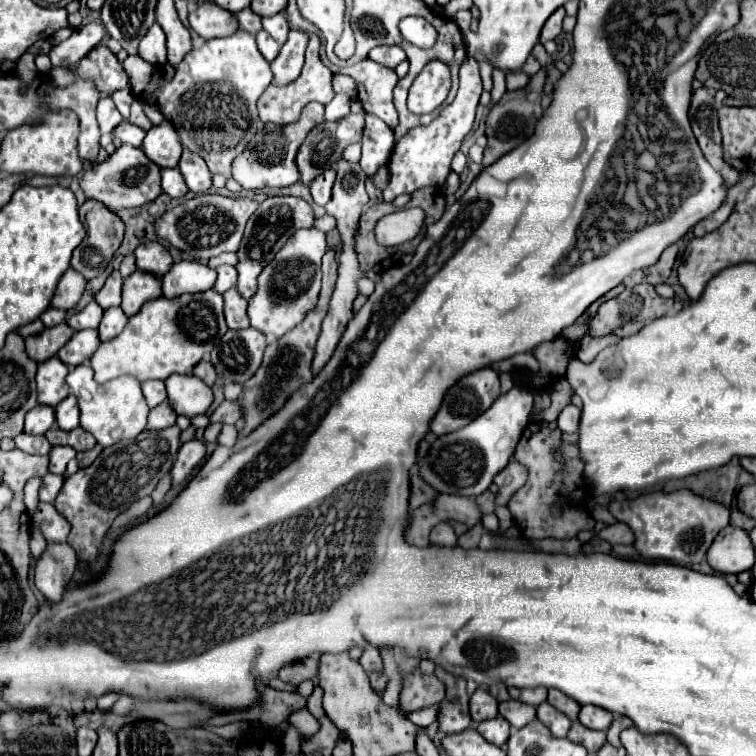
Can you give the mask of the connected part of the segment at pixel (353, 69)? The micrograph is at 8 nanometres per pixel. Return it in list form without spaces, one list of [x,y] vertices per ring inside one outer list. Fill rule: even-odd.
[[[322,60],[334,74],[348,74],[358,84],[360,100],[364,102],[364,110],[382,118],[390,128],[398,126],[398,114],[392,102],[392,90],[398,82],[398,76],[392,68],[384,68],[370,60],[352,64],[348,68],[338,68],[328,60]]]

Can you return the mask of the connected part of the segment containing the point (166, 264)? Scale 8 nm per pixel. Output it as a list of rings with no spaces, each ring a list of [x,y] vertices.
[[[160,242],[140,244],[134,250],[134,254],[136,254],[136,266],[154,276],[164,276],[172,266],[172,256]]]

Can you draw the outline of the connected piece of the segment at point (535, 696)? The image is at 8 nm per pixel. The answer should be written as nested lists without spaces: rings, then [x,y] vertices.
[[[526,688],[526,690],[520,690],[520,702],[524,704],[530,704],[530,706],[540,706],[548,696],[548,690],[546,688]]]

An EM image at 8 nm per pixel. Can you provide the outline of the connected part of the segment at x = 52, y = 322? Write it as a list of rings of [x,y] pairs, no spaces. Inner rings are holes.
[[[48,308],[40,320],[44,322],[44,326],[56,326],[58,322],[64,322],[66,320],[66,312],[64,310],[58,310],[58,308]]]

